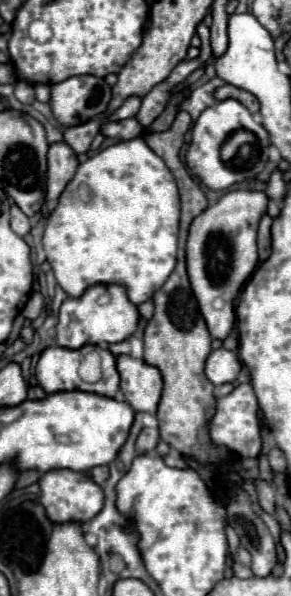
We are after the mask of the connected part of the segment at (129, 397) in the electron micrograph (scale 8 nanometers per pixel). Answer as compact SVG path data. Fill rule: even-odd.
M118 355L116 367L120 373L120 389L126 401L136 411L156 413L162 395L162 375L156 367L148 365L144 359L134 359L130 355Z

